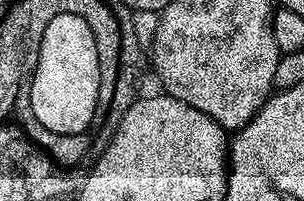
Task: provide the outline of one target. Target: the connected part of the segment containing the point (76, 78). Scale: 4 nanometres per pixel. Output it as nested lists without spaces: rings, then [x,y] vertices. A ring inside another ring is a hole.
[[[59,17],[59,21],[49,23],[31,77],[32,113],[42,126],[59,135],[86,134],[94,122],[100,71],[95,70],[97,43],[93,41],[93,31],[87,33],[87,26],[79,17]]]

